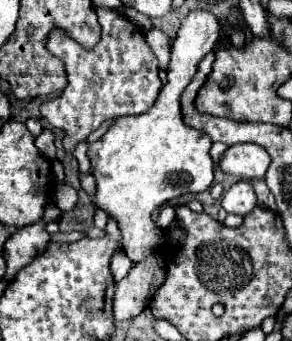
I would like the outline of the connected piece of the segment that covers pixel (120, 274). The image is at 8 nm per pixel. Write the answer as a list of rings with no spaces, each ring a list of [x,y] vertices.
[[[122,248],[116,250],[116,254],[112,256],[112,262],[110,262],[110,270],[112,270],[114,282],[120,282],[120,278],[124,278],[130,272],[130,266],[132,266],[132,262],[126,256],[126,252]]]

